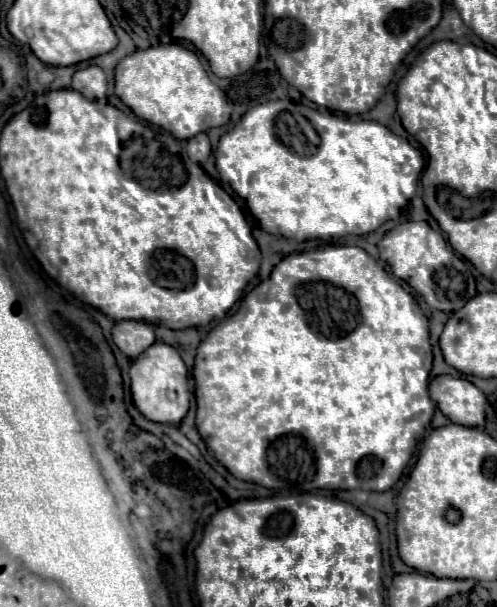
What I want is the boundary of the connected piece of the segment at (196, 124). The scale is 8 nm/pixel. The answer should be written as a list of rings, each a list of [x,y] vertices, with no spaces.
[[[177,43],[158,44],[145,50],[136,50],[134,54],[126,56],[118,66],[116,66],[116,96],[138,116],[144,118],[156,126],[162,126],[164,130],[172,132],[180,140],[188,140],[196,136],[198,132],[206,132],[210,128],[222,126],[228,122],[230,114],[230,104],[224,98],[224,92],[208,78],[206,70],[202,68],[198,56],[180,46]]]

